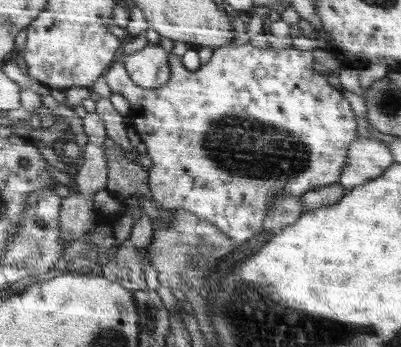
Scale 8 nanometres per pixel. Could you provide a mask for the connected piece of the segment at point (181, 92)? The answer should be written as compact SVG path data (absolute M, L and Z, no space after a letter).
M244 44L240 46L225 45L213 49L213 55L205 64L197 71L189 71L182 64L182 57L173 54L170 58L172 63L172 81L165 83L157 89L149 89L137 84L131 79L125 62L117 59L113 62L111 68L106 72L107 83L113 89L113 93L121 94L127 97L132 103L131 111L128 118L130 124L138 131L141 141L146 144L150 157L153 159L154 166L151 168L151 192L153 198L157 200L157 204L165 210L185 209L193 215L209 221L209 223L217 226L233 243L245 243L247 239L251 239L253 235L261 233L263 229L263 220L267 216L267 206L273 198L281 196L281 191L285 195L301 196L309 191L317 188L323 188L340 181L341 173L347 163L348 147L357 139L357 123L355 123L355 115L353 117L343 117L343 113L347 111L347 98L343 97L335 86L327 85L327 79L323 77L323 73L313 73L311 65L313 65L313 57L309 51L303 51L294 47L287 49L259 48L253 45Z

